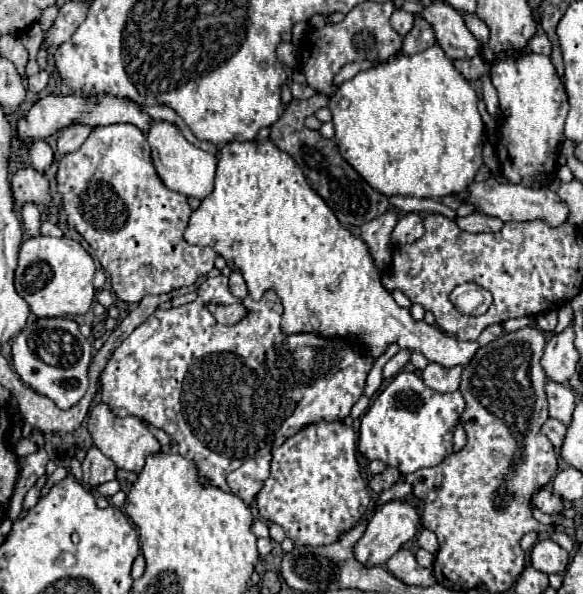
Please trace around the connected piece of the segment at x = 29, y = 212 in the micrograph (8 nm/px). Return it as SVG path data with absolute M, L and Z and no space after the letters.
M27 203L23 209L21 209L21 215L23 215L23 231L31 237L39 235L39 227L41 227L41 211L37 205L33 203Z

